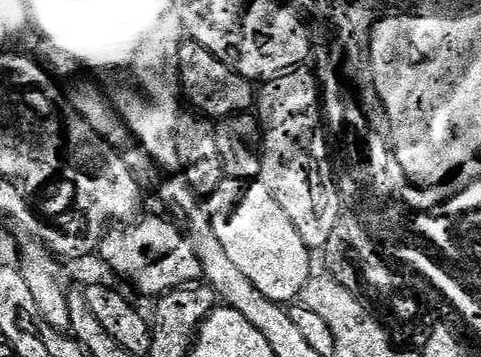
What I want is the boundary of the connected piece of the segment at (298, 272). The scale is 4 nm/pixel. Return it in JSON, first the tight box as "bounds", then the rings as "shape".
{"bounds":[211,178,311,306],"shape":[[[226,178],[218,186],[211,203],[215,238],[223,242],[227,258],[239,266],[246,278],[251,278],[255,290],[259,290],[259,294],[267,299],[282,306],[296,301],[311,275],[311,249],[303,242],[303,238],[299,238],[299,230],[291,226],[291,218],[283,214],[283,206],[275,202],[271,190],[267,190],[267,186],[260,182],[246,186],[240,180]]]}

